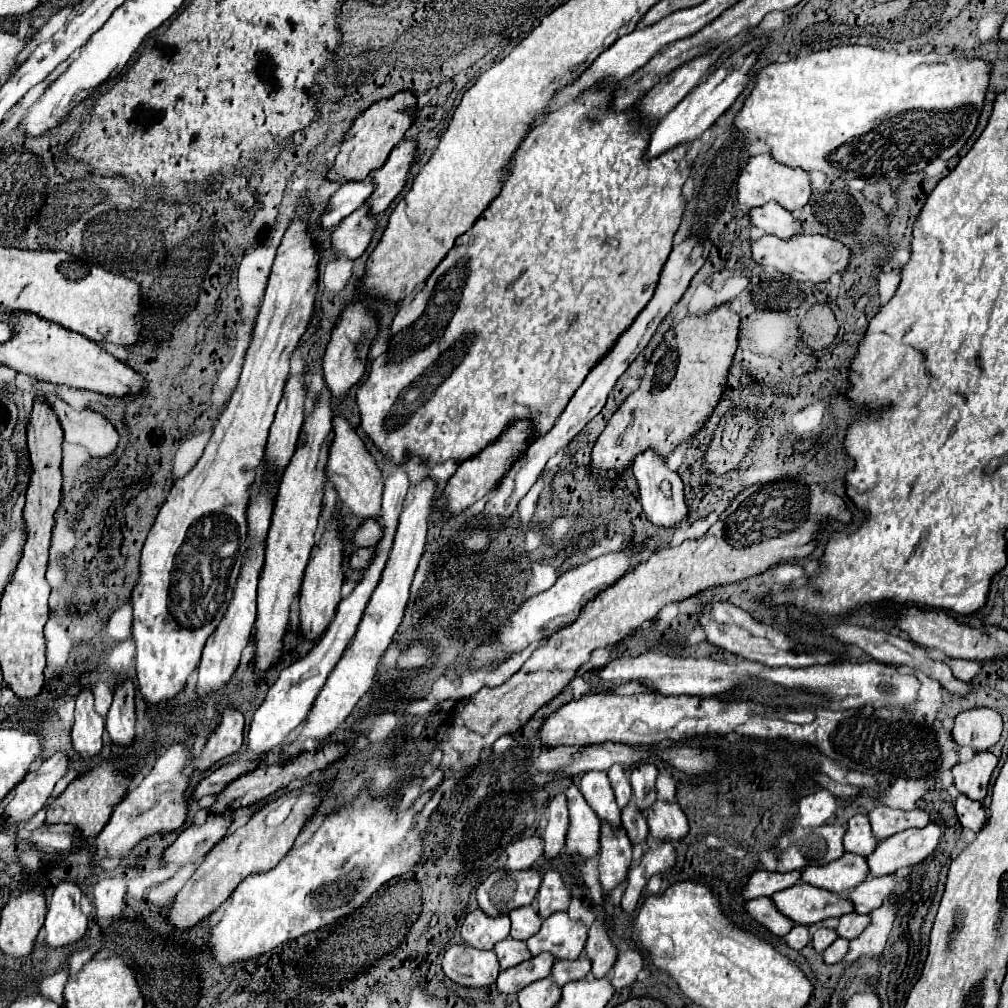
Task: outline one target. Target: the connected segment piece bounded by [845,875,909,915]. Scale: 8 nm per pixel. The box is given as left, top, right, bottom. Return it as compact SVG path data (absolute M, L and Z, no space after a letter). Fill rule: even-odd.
M893 875L869 877L857 887L853 887L845 897L853 903L855 913L867 915L883 903L883 897L889 897L889 895L903 897L907 889L909 889L909 883L905 879L897 881Z

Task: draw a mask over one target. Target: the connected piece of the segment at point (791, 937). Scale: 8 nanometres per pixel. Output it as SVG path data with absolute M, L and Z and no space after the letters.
M793 925L793 929L785 935L785 943L787 943L791 949L803 949L809 941L811 941L809 929L803 927L803 925Z

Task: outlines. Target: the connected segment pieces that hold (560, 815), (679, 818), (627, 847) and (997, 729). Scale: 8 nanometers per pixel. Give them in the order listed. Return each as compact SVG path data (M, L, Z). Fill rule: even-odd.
M557 795L549 801L547 807L547 827L543 831L545 841L545 857L555 859L559 851L565 845L565 835L569 827L569 811L567 811L567 799L565 795Z
M655 801L651 811L647 811L649 833L657 841L677 841L689 833L689 823L685 813L677 803Z
M601 825L601 855L599 855L599 881L603 895L609 895L621 881L627 879L631 863L631 843L627 833L613 829L611 825Z
M977 707L955 717L953 739L957 745L973 745L979 751L993 747L1003 731L1003 717L997 709Z

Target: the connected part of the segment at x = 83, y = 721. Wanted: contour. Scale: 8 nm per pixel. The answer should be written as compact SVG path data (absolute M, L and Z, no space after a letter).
M87 687L77 695L75 723L73 723L73 749L83 757L99 755L103 743L101 735L105 729L105 719L93 707L93 691Z

